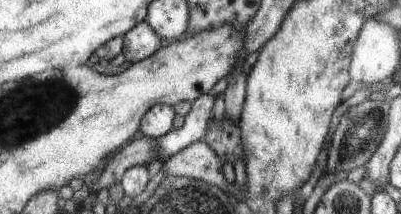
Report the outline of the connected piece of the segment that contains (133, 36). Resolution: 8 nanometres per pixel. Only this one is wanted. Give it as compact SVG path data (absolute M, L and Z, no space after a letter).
M146 19L139 21L134 28L123 33L122 55L132 62L152 55L159 47L159 37L148 25Z

